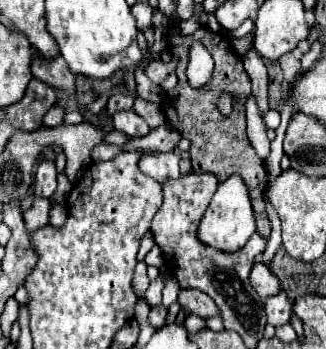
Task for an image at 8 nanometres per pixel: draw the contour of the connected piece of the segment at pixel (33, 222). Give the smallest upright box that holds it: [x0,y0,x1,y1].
[23,198,51,232]

